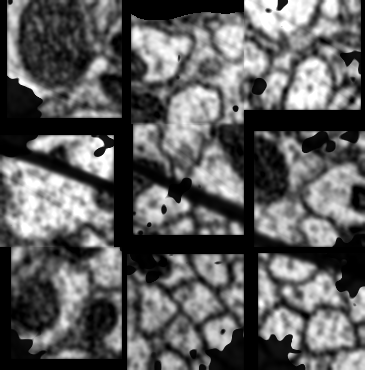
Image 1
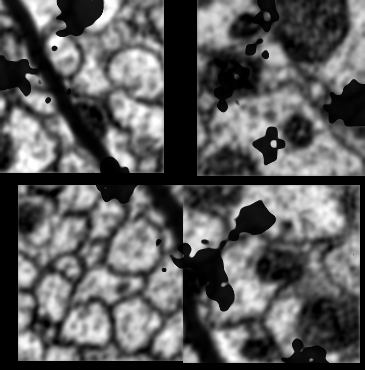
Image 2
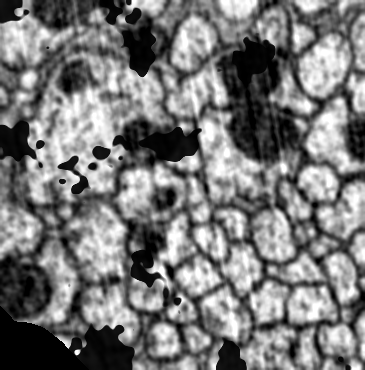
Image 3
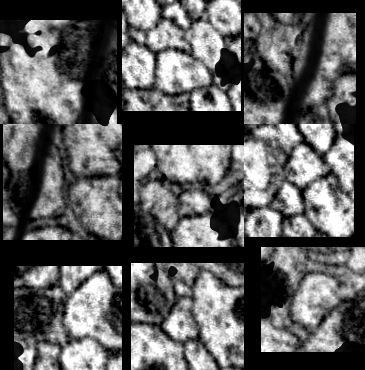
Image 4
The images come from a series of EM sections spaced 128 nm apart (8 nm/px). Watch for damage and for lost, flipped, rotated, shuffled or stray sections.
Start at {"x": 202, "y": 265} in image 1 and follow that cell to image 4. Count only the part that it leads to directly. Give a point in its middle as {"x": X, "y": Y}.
{"x": 319, "y": 132}

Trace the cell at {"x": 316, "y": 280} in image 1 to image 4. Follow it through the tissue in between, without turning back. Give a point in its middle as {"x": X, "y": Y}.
{"x": 167, "y": 36}

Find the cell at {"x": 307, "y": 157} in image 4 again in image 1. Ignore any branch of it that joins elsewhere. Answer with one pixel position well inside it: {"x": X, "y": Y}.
{"x": 198, "y": 300}

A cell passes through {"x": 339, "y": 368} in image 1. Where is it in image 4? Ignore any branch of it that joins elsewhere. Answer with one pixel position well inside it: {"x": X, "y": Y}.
{"x": 212, "y": 105}

